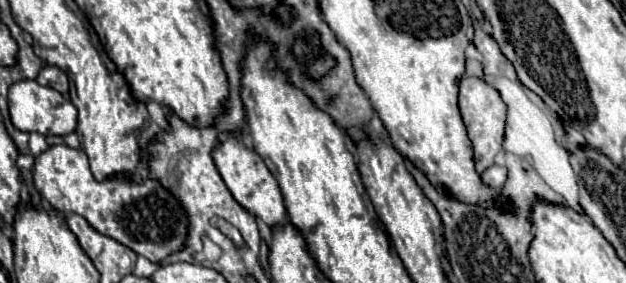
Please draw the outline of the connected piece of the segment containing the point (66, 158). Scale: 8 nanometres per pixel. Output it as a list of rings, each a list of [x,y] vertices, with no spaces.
[[[52,145],[40,153],[34,159],[32,177],[36,191],[54,211],[82,215],[98,233],[116,239],[152,263],[162,261],[184,245],[188,229],[186,215],[180,203],[156,181],[134,183],[126,177],[114,177],[98,183],[92,179],[86,153],[82,149],[70,149],[68,145]]]

